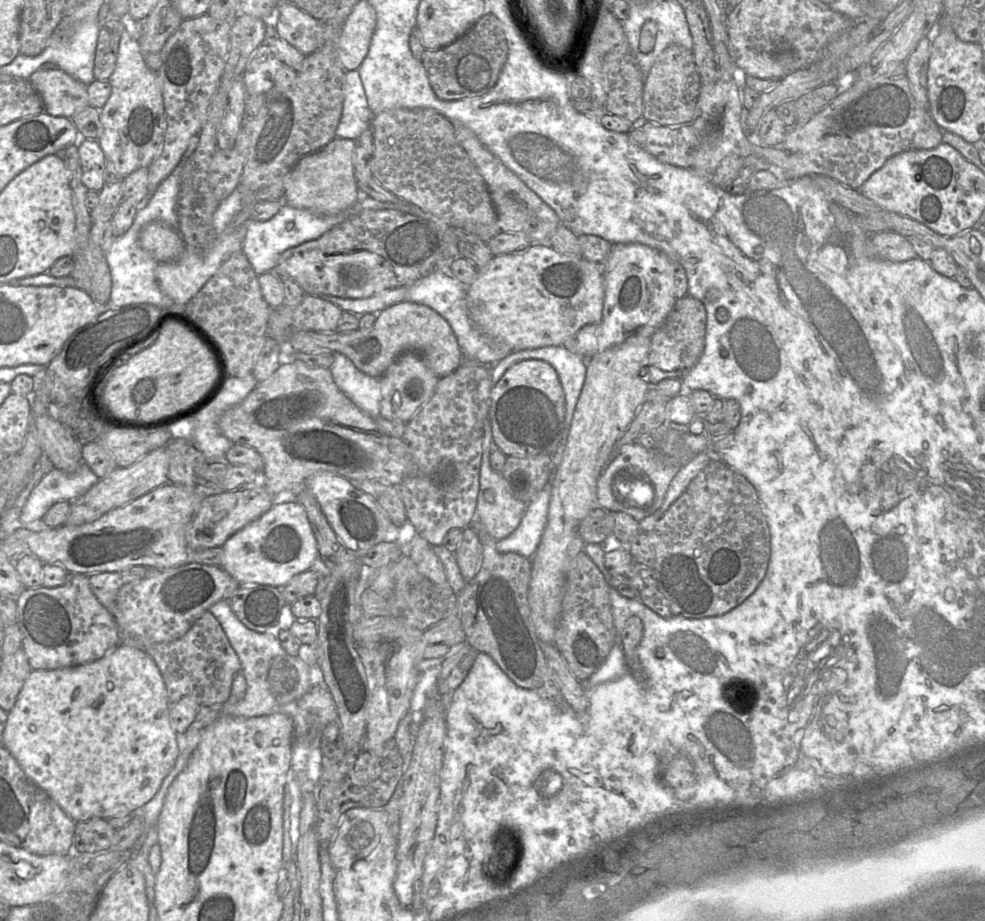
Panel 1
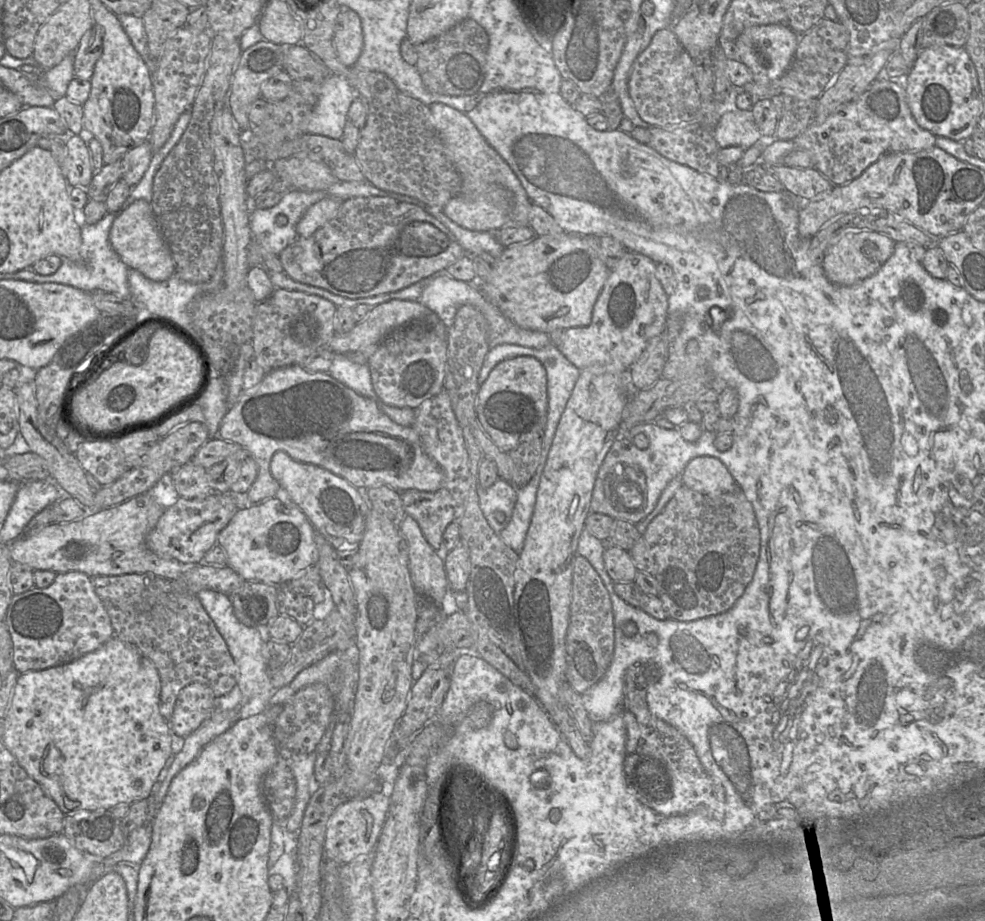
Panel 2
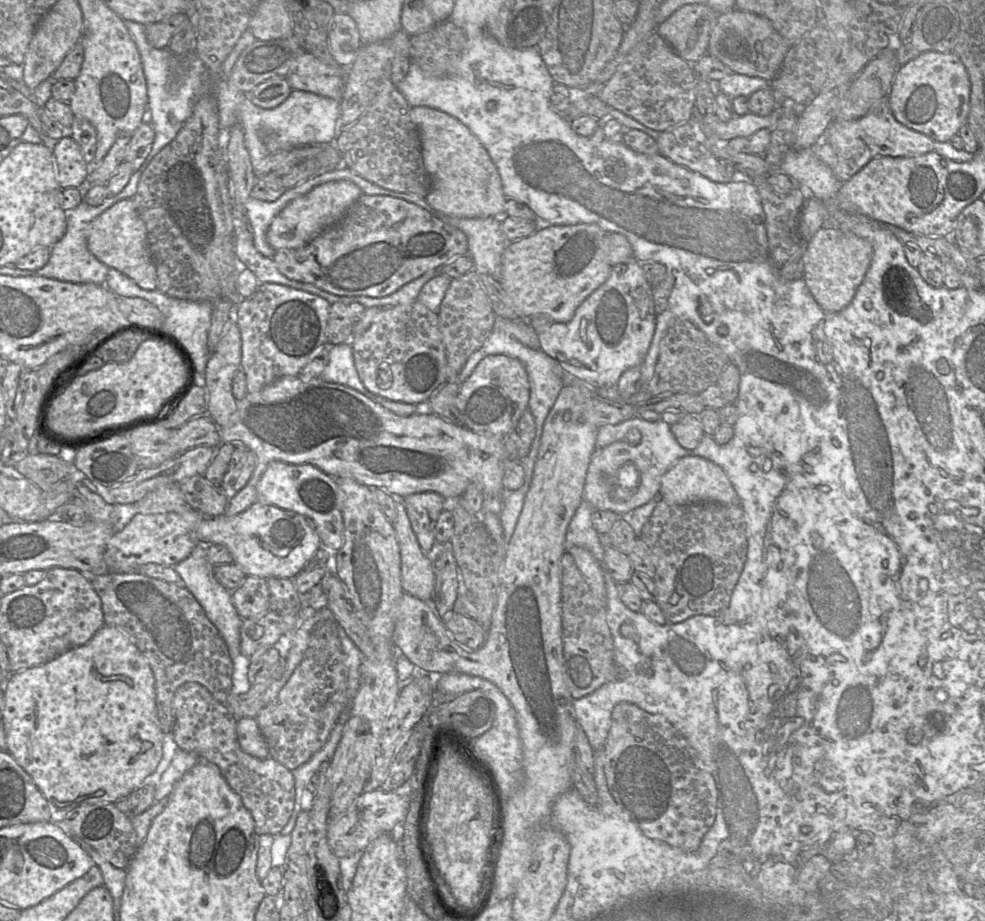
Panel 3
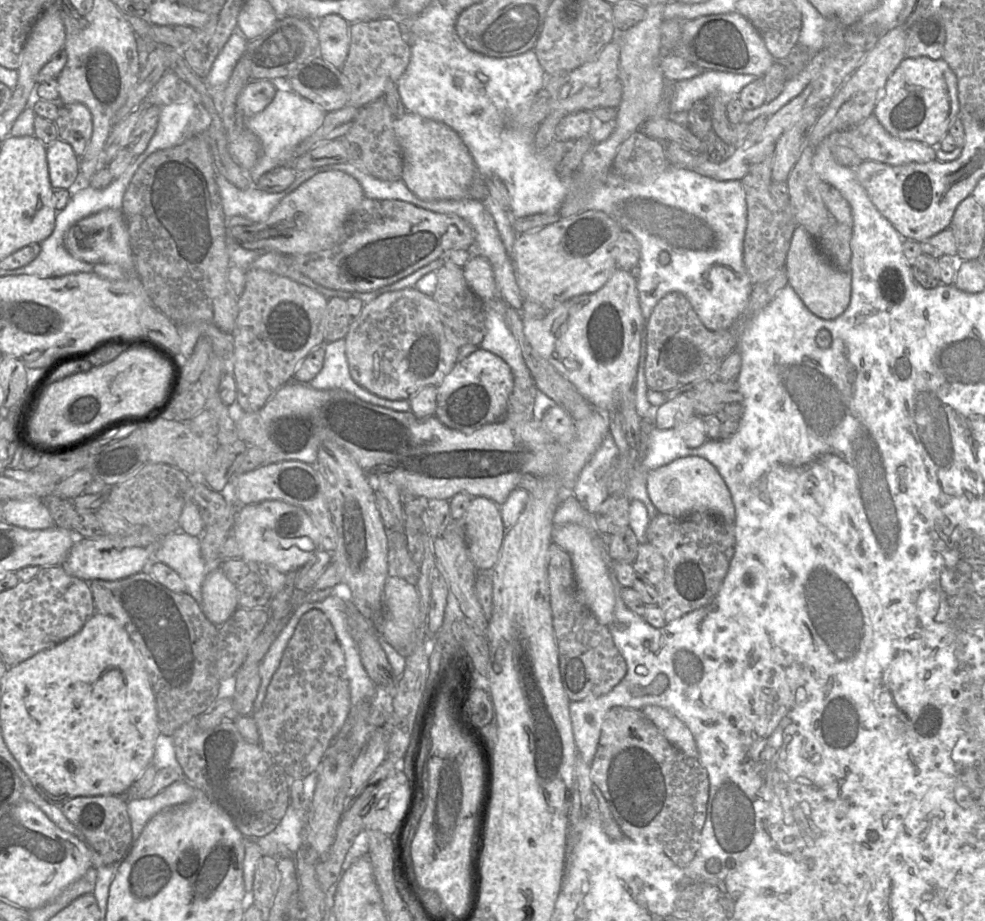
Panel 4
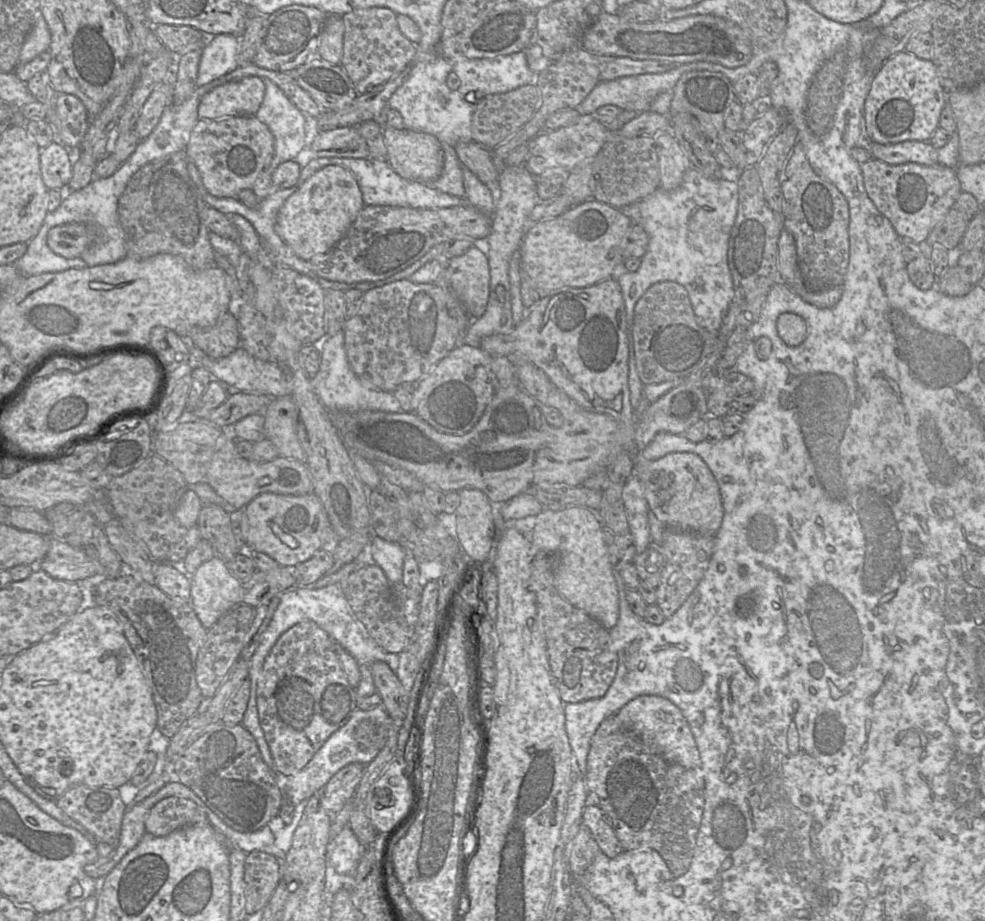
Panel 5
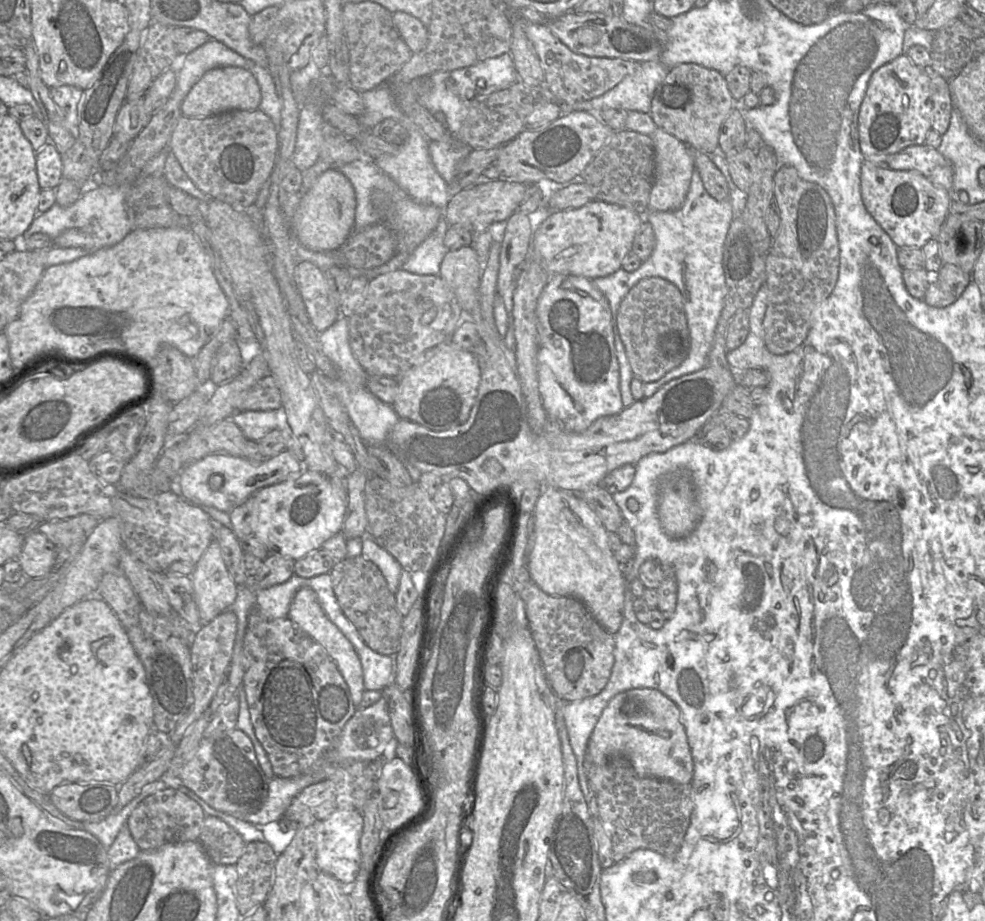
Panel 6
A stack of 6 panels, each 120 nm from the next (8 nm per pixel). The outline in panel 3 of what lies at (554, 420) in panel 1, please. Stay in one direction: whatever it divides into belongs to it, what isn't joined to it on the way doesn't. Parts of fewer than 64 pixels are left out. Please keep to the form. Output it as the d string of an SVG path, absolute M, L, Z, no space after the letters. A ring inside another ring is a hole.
M488 355L460 385L457 407L461 425L475 432L505 436L529 408L529 397L530 382L523 363L506 355Z

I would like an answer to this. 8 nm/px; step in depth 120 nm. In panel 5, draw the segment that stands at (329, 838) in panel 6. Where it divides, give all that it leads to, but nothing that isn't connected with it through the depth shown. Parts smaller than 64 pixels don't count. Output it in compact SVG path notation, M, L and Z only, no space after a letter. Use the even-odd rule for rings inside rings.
M349 825L328 843L327 865L339 874L354 875L363 853L363 845Z

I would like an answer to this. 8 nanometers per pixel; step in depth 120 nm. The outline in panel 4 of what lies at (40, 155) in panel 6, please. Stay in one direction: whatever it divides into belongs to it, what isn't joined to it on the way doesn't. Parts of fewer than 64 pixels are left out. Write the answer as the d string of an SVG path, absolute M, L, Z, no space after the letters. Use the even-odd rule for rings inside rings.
M57 139L46 145L49 179L54 189L68 189L79 173L80 157L67 142Z

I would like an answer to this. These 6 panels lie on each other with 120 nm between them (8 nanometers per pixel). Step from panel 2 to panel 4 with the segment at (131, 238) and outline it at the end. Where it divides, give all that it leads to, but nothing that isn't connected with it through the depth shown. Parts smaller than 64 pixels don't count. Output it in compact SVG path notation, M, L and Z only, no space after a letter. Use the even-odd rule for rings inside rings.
M103 209L75 222L64 235L64 247L76 259L96 263L111 263L128 274L135 274L134 259L125 217L121 210Z

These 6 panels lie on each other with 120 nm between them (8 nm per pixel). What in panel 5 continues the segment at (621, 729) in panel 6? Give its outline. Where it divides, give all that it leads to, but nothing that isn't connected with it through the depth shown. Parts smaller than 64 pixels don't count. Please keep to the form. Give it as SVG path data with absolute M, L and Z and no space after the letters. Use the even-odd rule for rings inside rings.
M641 695L622 707L616 716L622 729L637 736L653 753L685 768L700 768L700 755L690 724L669 699L659 695Z

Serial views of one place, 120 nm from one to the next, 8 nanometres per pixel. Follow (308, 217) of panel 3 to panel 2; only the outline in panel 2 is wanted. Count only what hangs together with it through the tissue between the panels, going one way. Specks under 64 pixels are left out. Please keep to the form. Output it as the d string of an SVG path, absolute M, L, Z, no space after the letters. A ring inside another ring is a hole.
M323 198L314 203L297 223L297 237L310 237L337 214L343 203L343 200L336 198Z

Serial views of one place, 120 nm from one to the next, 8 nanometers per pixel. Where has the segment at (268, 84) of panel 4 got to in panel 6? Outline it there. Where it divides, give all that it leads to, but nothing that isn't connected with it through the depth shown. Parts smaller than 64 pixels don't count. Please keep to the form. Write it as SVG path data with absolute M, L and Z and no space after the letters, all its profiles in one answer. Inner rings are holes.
M218 67L208 70L182 100L180 109L186 117L207 117L230 110L255 110L261 100L260 88L249 70L242 67Z

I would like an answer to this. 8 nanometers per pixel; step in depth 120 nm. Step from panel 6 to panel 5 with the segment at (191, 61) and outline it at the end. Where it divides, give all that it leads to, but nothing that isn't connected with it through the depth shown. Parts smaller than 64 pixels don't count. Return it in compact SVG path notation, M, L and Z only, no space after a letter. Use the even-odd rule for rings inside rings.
M218 34L209 37L202 49L196 87L208 84L238 68L240 36Z

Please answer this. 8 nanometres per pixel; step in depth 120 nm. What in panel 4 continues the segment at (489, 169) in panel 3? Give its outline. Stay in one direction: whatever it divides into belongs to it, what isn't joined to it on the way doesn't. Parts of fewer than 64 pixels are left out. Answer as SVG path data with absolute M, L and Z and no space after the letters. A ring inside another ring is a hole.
M405 112L393 121L393 129L402 149L403 171L400 180L422 200L462 200L469 198L469 188L477 172L476 164L461 137L450 126Z

